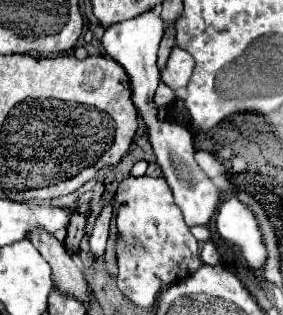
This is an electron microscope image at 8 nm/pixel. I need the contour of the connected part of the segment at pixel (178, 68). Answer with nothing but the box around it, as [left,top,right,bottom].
[162,48,194,90]

